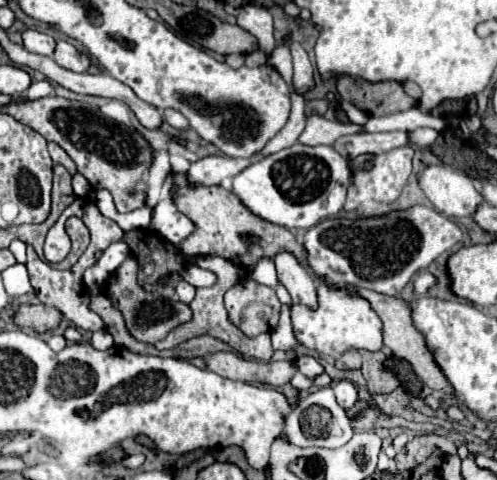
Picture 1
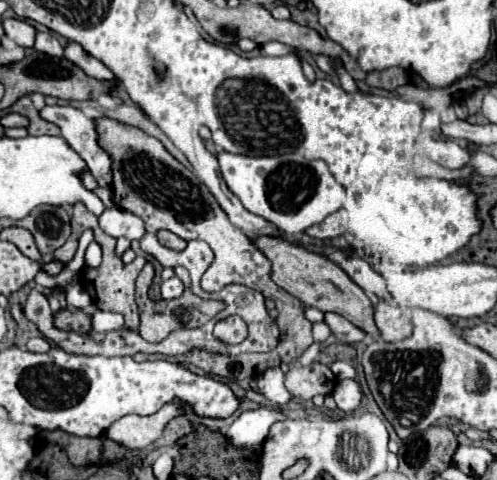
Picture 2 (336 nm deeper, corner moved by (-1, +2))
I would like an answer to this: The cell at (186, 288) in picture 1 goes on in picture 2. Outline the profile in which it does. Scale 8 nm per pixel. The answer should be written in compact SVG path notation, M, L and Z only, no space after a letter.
M172 277L168 281L162 281L160 289L162 289L162 299L176 299L176 297L182 295L184 285L182 285L182 281L178 277Z

